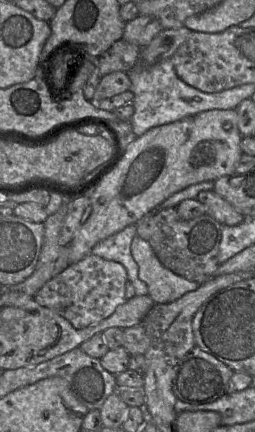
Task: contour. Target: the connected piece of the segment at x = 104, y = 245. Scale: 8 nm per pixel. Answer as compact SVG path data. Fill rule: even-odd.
M135 224L129 225L95 245L92 253L122 264L126 268L128 281L135 288L136 296L143 296L148 295L148 287L139 278L139 267L131 254L131 243L135 236Z

